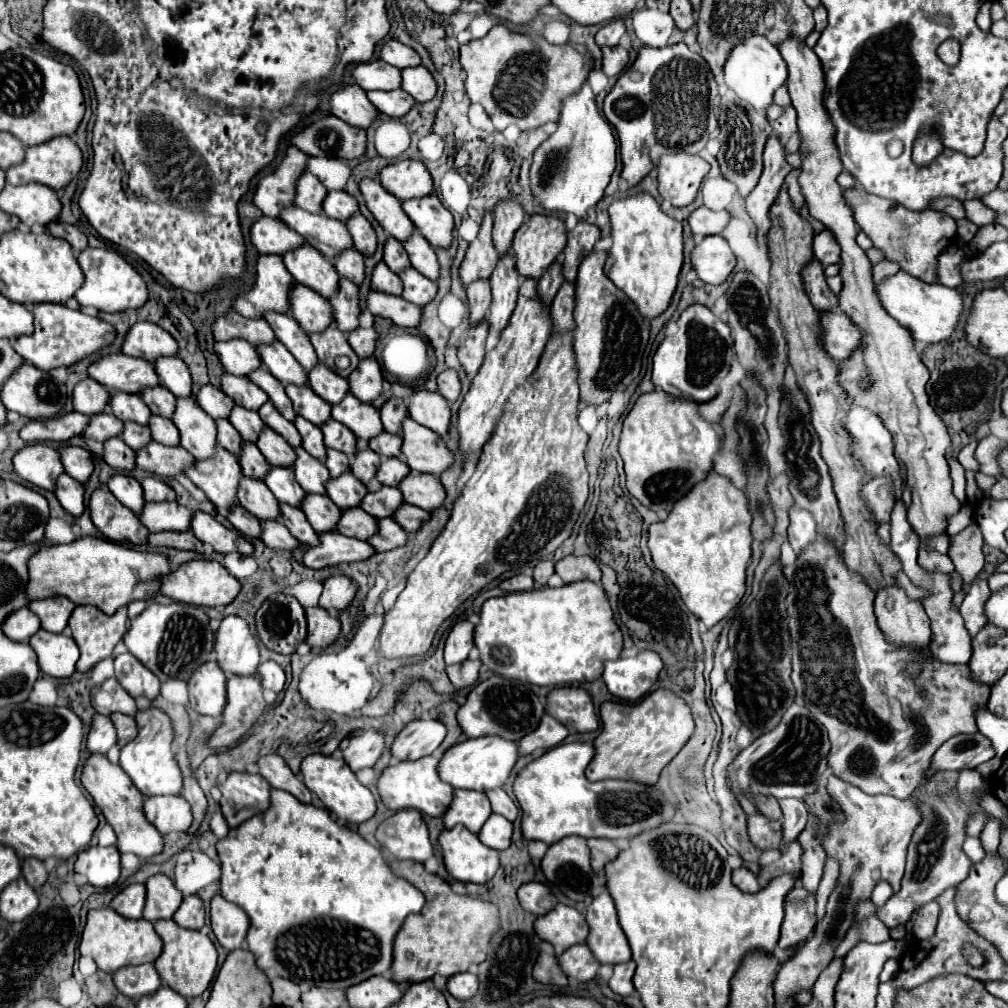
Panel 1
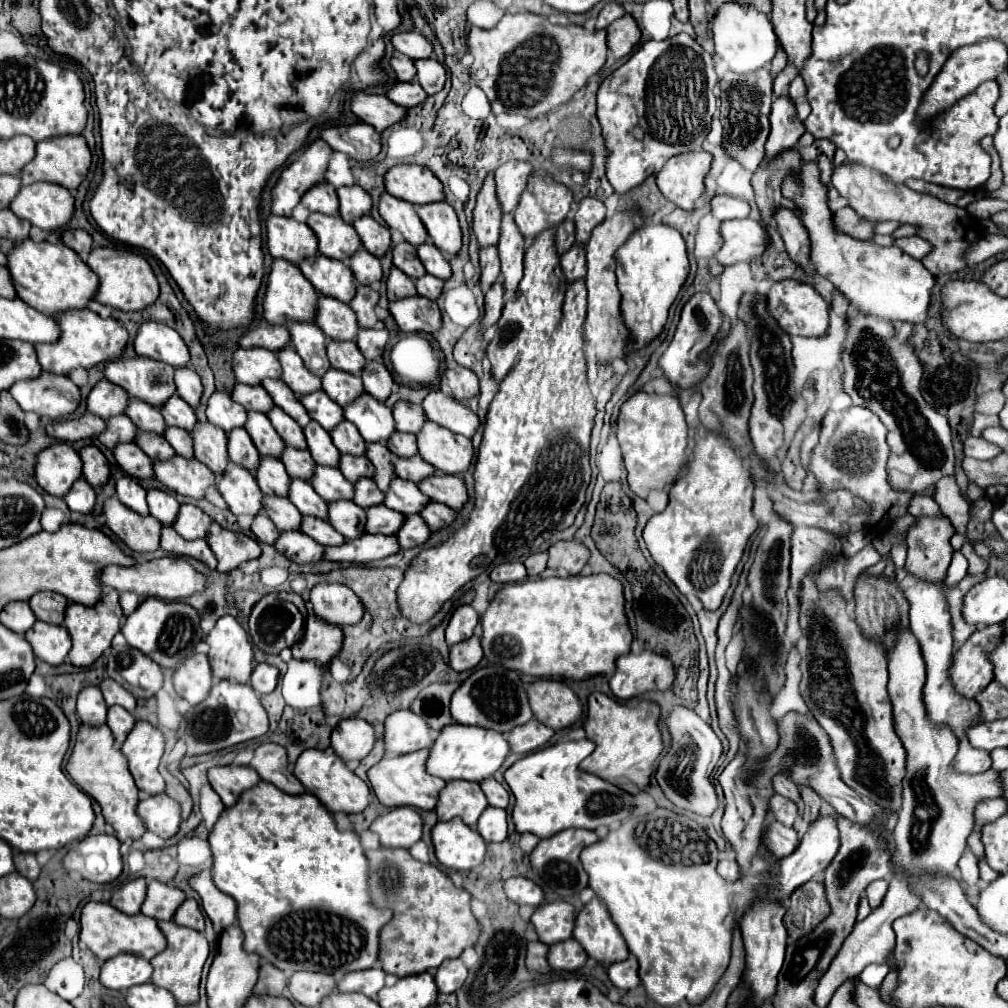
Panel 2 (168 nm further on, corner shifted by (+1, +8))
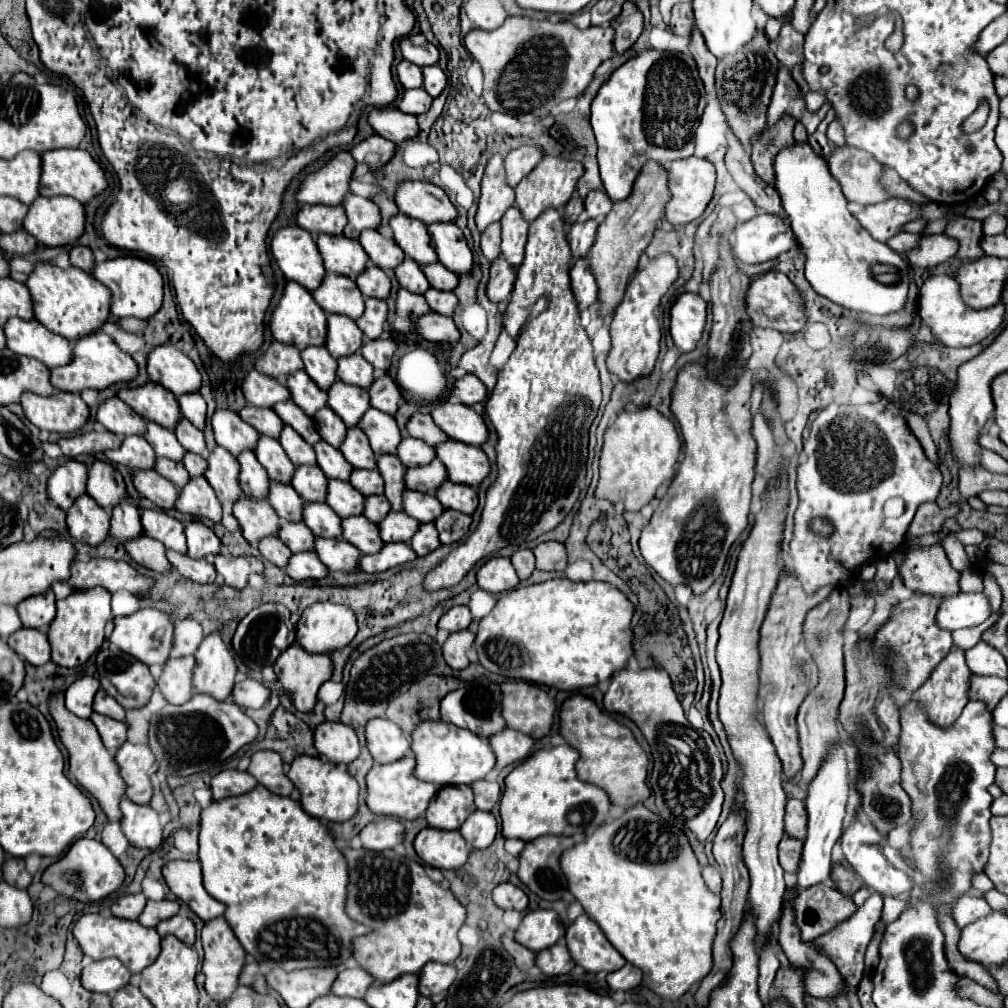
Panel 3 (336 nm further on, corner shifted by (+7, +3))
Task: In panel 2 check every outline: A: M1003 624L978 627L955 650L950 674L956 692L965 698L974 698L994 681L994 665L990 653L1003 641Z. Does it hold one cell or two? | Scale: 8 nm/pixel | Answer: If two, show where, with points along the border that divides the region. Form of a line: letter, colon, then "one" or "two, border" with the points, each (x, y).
A: one

